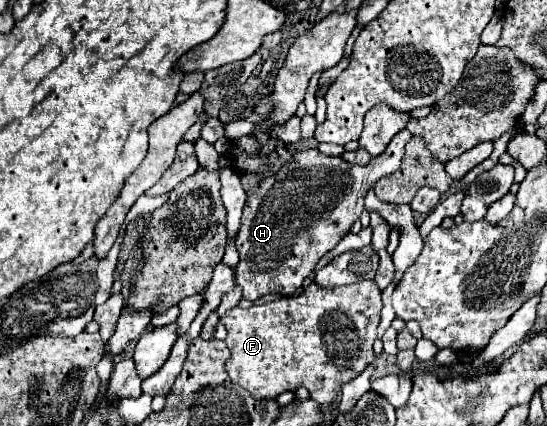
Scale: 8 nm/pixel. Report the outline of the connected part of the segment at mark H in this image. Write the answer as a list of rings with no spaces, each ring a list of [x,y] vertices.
[[[408,130],[398,132],[388,148],[364,166],[348,164],[342,156],[328,156],[320,150],[302,150],[278,172],[264,178],[258,190],[248,194],[250,198],[246,200],[236,238],[236,250],[240,254],[236,284],[242,288],[244,298],[254,302],[264,294],[290,296],[300,290],[316,262],[332,250],[360,218],[366,192],[374,188],[380,178],[400,168],[410,136]]]

